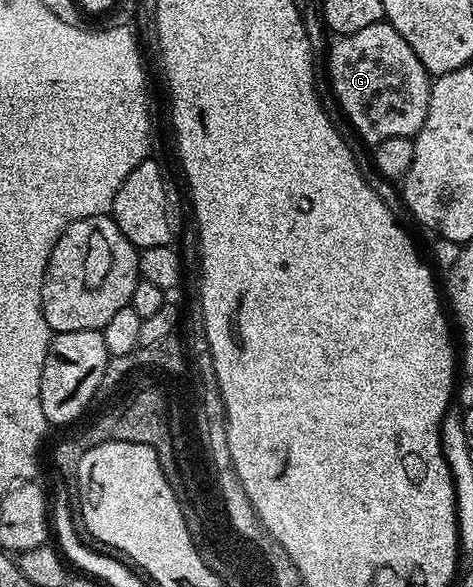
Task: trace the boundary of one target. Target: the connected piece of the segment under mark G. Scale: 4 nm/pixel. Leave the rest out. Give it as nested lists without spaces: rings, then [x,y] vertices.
[[[383,20],[376,24],[368,24],[368,28],[360,28],[360,32],[343,34],[337,39],[338,43],[331,45],[328,50],[330,56],[330,82],[334,85],[334,94],[346,113],[345,121],[353,129],[363,143],[377,144],[384,140],[392,140],[392,136],[413,138],[424,128],[424,120],[428,116],[428,100],[430,99],[430,83],[432,76],[420,64],[416,52],[408,48],[408,40],[396,32],[390,23]]]

